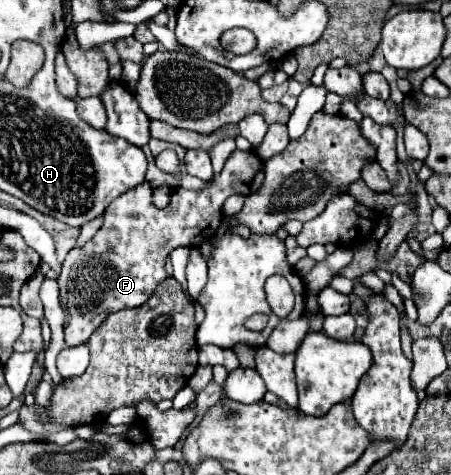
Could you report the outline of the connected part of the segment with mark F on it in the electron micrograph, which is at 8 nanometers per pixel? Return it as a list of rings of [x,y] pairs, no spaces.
[[[236,149],[228,157],[224,169],[208,181],[206,189],[174,189],[169,207],[164,209],[154,207],[152,189],[146,183],[114,199],[104,213],[102,229],[86,245],[72,249],[62,263],[58,285],[66,305],[66,345],[76,347],[86,343],[94,333],[94,323],[102,323],[106,315],[124,307],[142,305],[154,293],[156,285],[168,277],[164,259],[172,249],[199,247],[210,239],[222,224],[222,206],[224,199],[232,195],[232,181],[238,195],[246,197],[258,193],[264,183],[264,163],[252,151]]]

